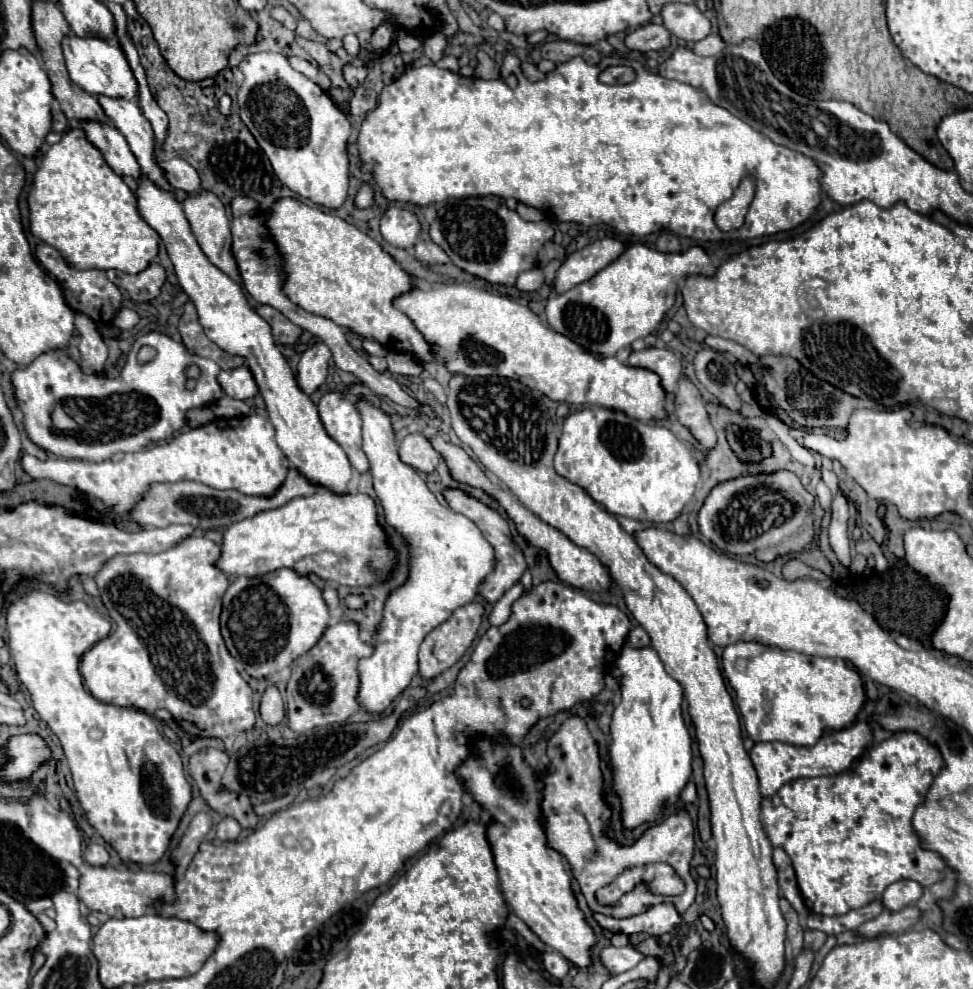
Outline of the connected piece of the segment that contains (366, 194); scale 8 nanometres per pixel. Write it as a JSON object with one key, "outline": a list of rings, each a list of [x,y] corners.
{"outline":[[[364,183],[364,185],[360,187],[360,191],[356,193],[354,205],[356,205],[358,209],[368,209],[368,207],[374,205],[374,189],[372,189],[368,183]]]}

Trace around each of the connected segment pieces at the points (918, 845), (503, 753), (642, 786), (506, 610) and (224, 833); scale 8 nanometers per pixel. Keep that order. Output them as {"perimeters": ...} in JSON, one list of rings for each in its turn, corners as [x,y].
{"perimeters":[[[[900,731],[866,749],[866,753],[842,775],[796,779],[762,801],[762,823],[766,825],[770,843],[788,853],[796,871],[800,895],[810,913],[844,915],[870,901],[880,901],[884,889],[894,881],[914,879],[928,887],[944,877],[946,861],[940,853],[926,849],[912,827],[914,811],[924,803],[926,793],[934,783],[934,775],[938,775],[942,767],[944,759],[936,745],[916,731]]],[[[478,739],[472,757],[458,769],[466,789],[492,813],[488,841],[494,851],[494,863],[500,877],[500,889],[512,913],[516,913],[544,945],[558,951],[574,967],[590,967],[592,951],[598,943],[584,911],[578,907],[572,879],[562,857],[546,847],[546,835],[540,825],[542,781],[538,773],[522,759],[520,747],[510,747],[490,739]]],[[[626,645],[613,670],[612,677],[620,681],[622,699],[612,713],[610,759],[614,765],[614,789],[622,799],[622,823],[626,829],[634,829],[644,821],[656,821],[662,817],[664,805],[678,801],[678,795],[692,773],[692,738],[682,716],[684,689],[666,673],[658,653],[652,647],[634,649]]],[[[518,581],[518,583],[514,583],[514,585],[496,601],[494,611],[492,611],[492,615],[490,615],[490,623],[492,623],[492,625],[502,625],[502,623],[510,617],[510,605],[522,595],[522,591],[524,591],[524,585],[522,585],[522,581]]],[[[226,817],[226,819],[222,819],[222,821],[218,823],[218,833],[216,833],[216,837],[218,837],[220,841],[236,841],[240,833],[242,833],[242,827],[238,825],[238,821]]]]}

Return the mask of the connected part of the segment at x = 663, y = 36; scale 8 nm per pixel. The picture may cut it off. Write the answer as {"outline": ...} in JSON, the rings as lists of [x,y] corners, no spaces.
{"outline":[[[648,23],[648,25],[638,27],[632,33],[628,33],[624,43],[626,43],[628,49],[636,49],[636,51],[642,51],[642,53],[660,51],[660,49],[670,45],[670,31],[662,25]]]}

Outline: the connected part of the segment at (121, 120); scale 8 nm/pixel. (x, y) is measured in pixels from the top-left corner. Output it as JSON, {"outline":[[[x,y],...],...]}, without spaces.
{"outline":[[[98,97],[104,113],[112,121],[112,125],[126,137],[132,153],[136,155],[142,173],[146,179],[150,179],[156,187],[162,191],[174,193],[176,201],[186,201],[188,193],[182,193],[180,189],[174,189],[164,175],[164,169],[158,165],[154,155],[154,131],[150,129],[150,123],[140,111],[140,105],[136,101],[122,101],[122,99],[110,99],[110,97]]]}

